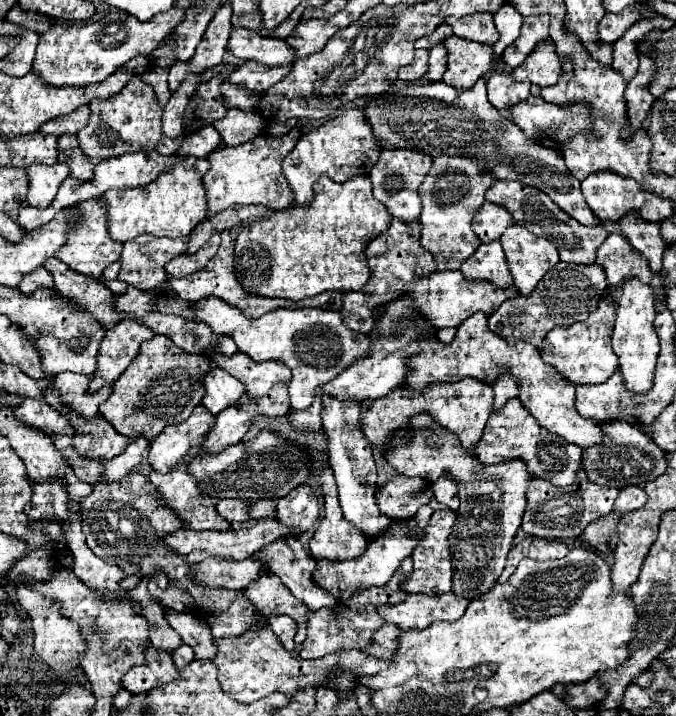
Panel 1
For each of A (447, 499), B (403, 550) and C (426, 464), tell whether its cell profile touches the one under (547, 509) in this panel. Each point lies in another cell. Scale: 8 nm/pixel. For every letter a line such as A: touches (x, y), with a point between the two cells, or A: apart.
A: apart
B: apart
C: touches (526, 502)

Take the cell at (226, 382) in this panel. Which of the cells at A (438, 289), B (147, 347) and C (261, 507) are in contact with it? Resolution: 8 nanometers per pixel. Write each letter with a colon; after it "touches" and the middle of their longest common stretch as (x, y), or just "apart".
A: apart
B: touches (203, 386)
C: apart

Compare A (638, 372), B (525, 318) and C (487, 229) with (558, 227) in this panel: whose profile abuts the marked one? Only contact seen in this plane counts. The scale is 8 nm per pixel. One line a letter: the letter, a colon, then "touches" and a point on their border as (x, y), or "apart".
A: apart
B: touches (576, 262)
C: touches (502, 206)

